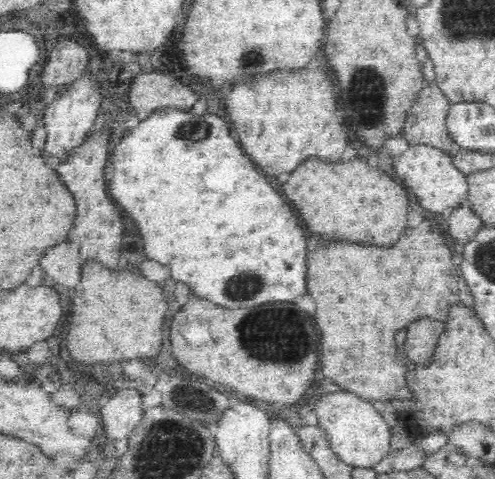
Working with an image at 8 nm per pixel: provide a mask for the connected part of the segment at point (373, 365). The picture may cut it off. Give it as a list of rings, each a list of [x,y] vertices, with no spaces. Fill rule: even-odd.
[[[431,216],[417,228],[406,228],[404,236],[390,248],[320,240],[320,246],[308,254],[308,290],[318,304],[316,322],[322,332],[319,360],[322,376],[327,380],[367,401],[412,398],[406,380],[413,368],[406,357],[398,353],[394,338],[400,328],[418,318],[432,318],[443,323],[448,318],[450,302],[432,288],[434,280],[440,280],[432,276],[452,276],[452,272],[460,270],[454,270],[452,252],[446,244],[442,226],[441,219]]]

